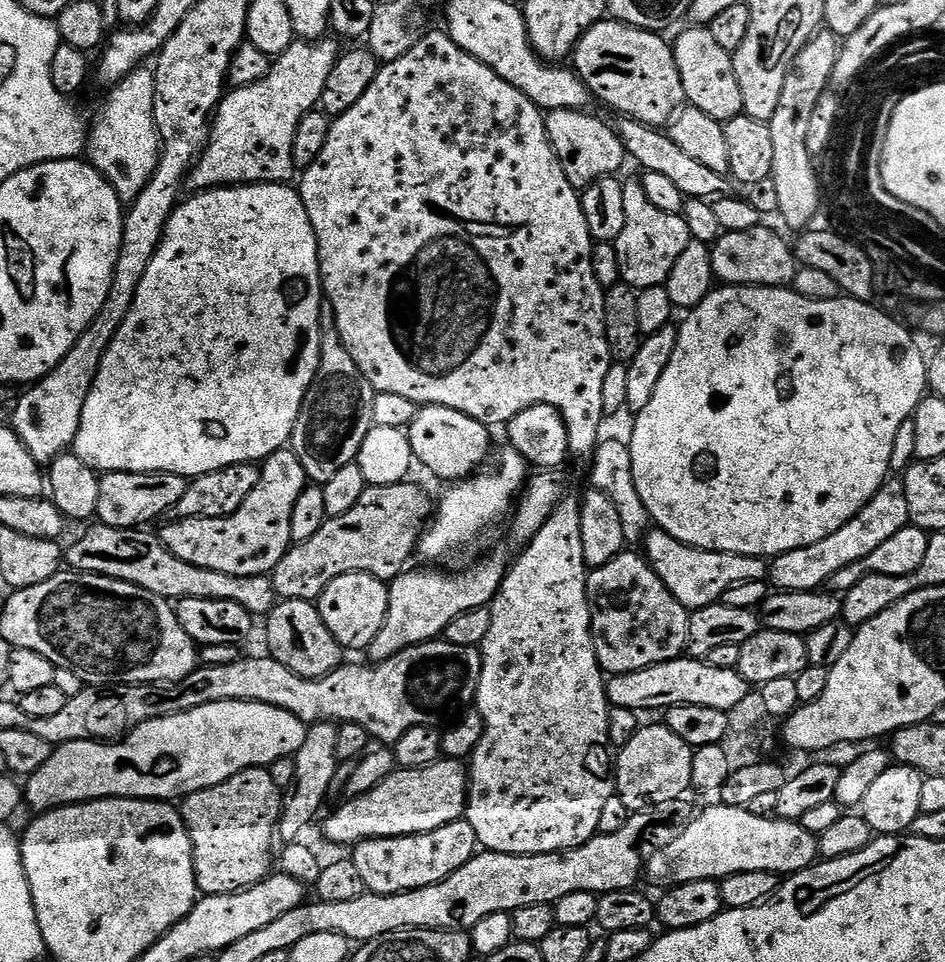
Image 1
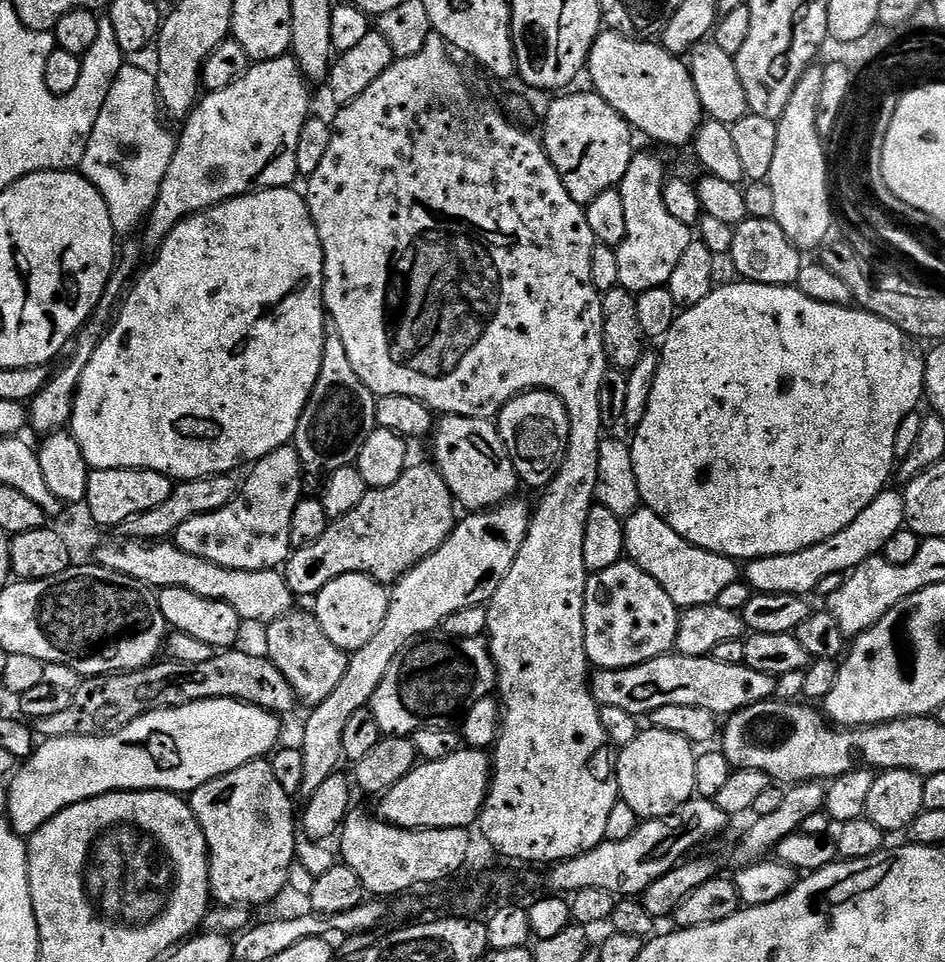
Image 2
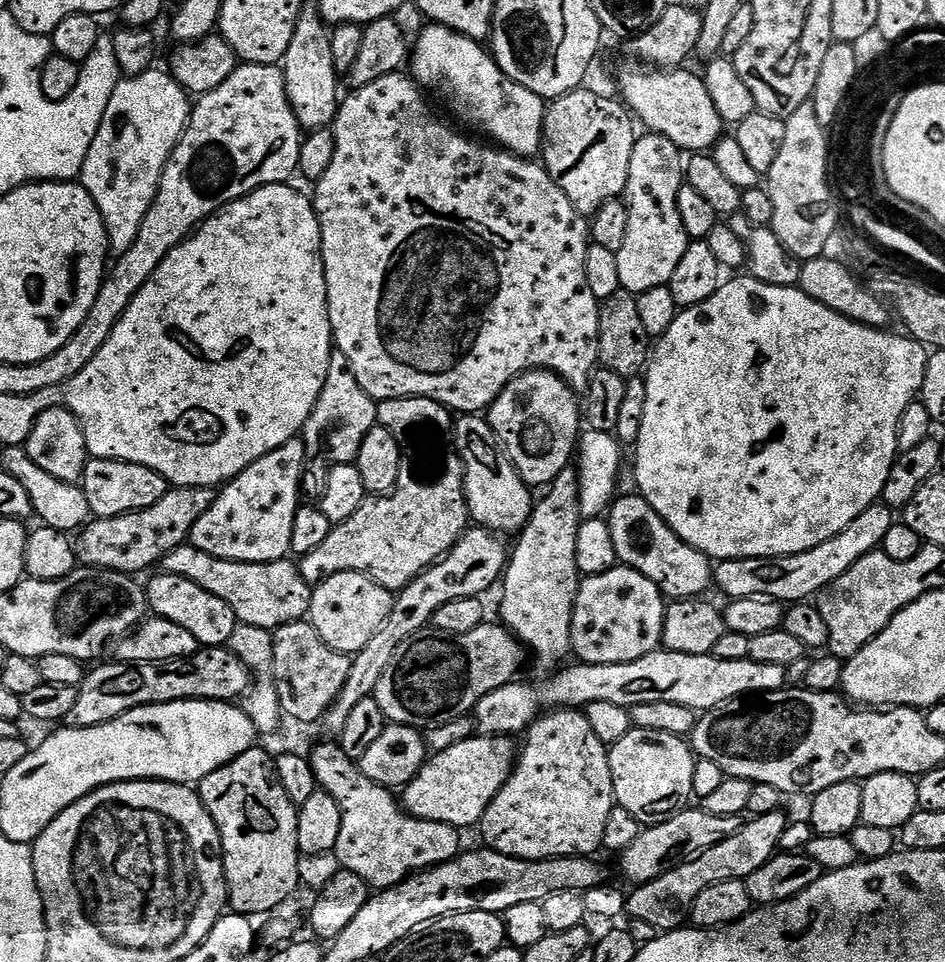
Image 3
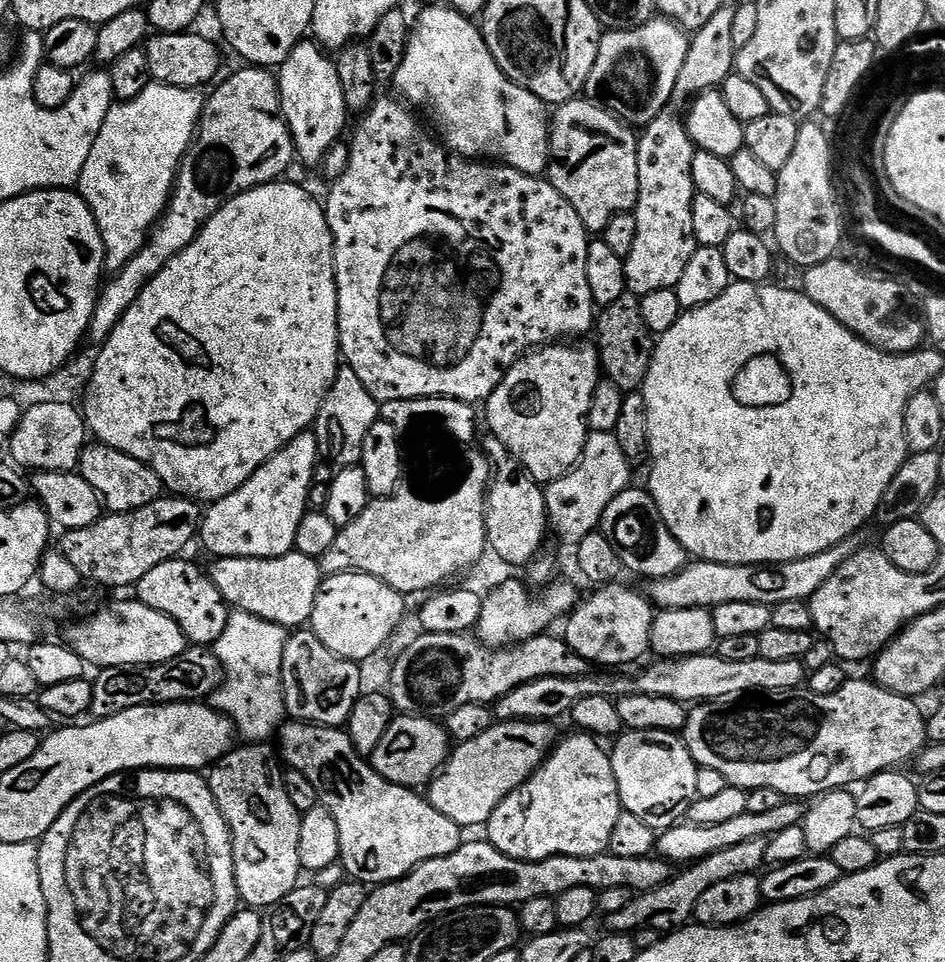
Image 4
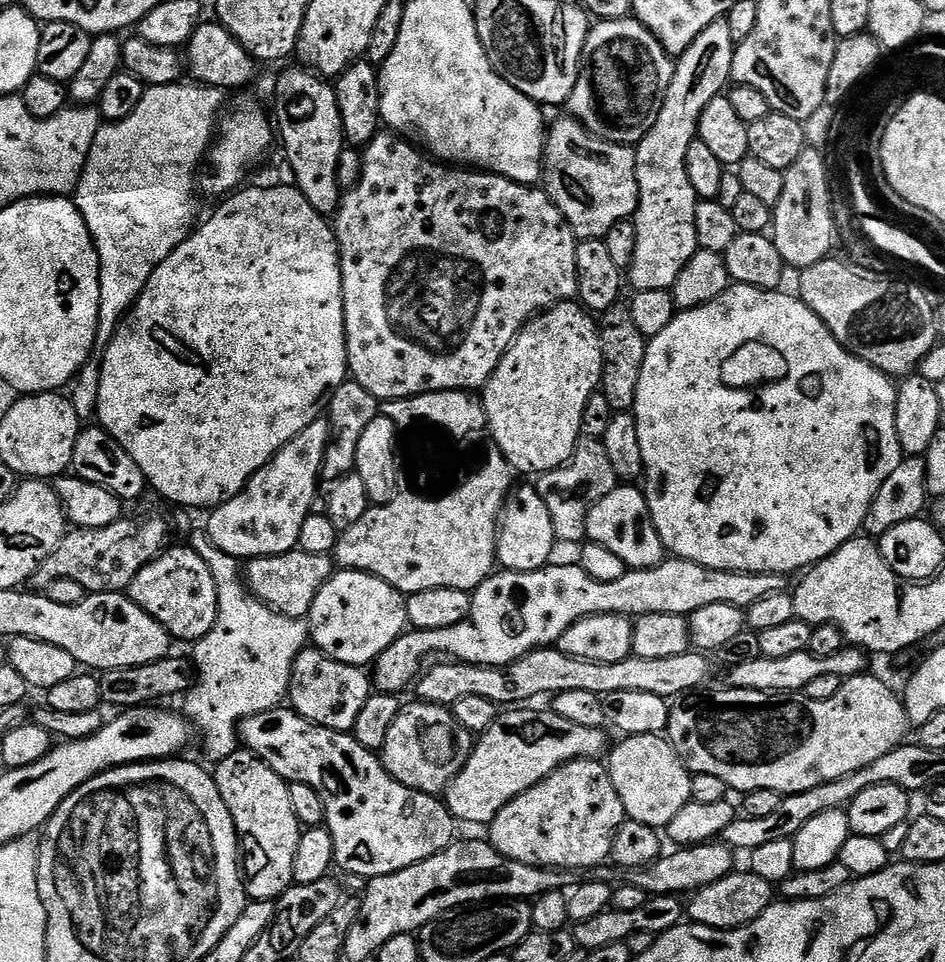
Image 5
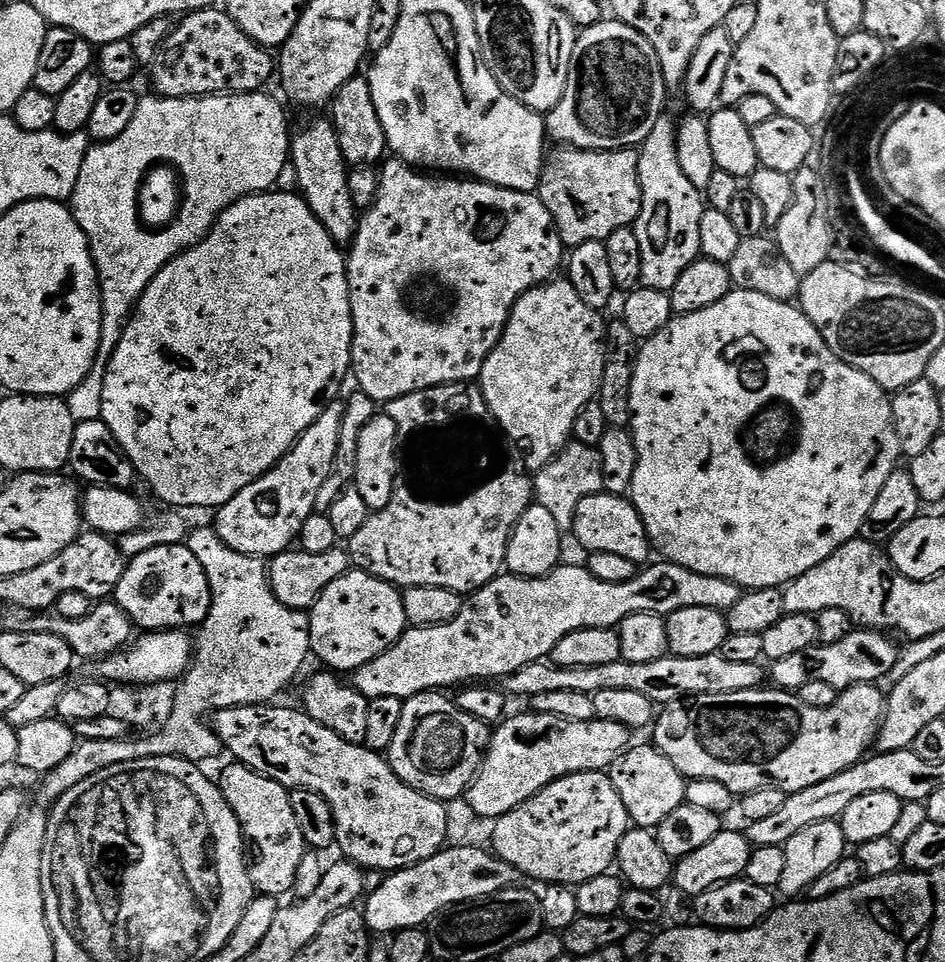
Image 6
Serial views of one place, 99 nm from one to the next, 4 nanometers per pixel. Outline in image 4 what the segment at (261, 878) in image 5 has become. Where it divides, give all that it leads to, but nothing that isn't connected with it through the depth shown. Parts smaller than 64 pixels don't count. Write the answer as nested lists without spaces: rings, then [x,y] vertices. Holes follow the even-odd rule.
[[[245,743],[244,748],[233,747],[221,760],[216,761],[211,769],[212,776],[207,777],[209,788],[218,802],[218,810],[223,814],[232,835],[232,857],[234,858],[234,878],[241,901],[249,909],[267,910],[274,907],[290,890],[301,883],[302,869],[298,858],[298,830],[301,813],[294,810],[294,802],[290,802],[284,785],[284,772],[278,763],[278,756],[272,752],[267,743]]]

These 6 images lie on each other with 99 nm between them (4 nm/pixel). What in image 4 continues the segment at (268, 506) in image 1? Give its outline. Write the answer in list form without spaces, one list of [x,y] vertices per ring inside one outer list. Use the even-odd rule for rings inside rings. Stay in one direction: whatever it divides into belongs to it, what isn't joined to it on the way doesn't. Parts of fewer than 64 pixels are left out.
[[[315,431],[299,432],[286,447],[278,450],[234,494],[215,501],[203,513],[198,529],[199,543],[204,543],[213,557],[274,558],[293,551],[298,522],[309,511],[308,491],[320,456]]]

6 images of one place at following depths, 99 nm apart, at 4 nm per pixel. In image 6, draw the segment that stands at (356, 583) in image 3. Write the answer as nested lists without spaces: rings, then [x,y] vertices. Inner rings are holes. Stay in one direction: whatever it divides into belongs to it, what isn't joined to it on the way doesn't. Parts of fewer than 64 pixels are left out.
[[[349,570],[344,576],[339,576],[330,586],[326,586],[324,593],[316,599],[316,604],[310,609],[309,638],[311,651],[321,660],[321,665],[335,670],[340,674],[351,674],[361,668],[366,662],[378,658],[409,627],[404,609],[404,597],[398,591],[397,585],[387,584],[369,572]]]

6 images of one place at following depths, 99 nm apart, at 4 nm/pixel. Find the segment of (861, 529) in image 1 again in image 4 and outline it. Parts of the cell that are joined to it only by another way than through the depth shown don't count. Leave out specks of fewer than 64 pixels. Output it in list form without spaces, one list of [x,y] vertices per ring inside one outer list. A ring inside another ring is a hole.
[[[859,535],[849,536],[842,543],[822,554],[810,558],[798,558],[785,564],[719,564],[709,560],[693,559],[685,564],[678,574],[670,574],[661,580],[653,580],[646,588],[647,599],[660,610],[686,610],[687,608],[713,609],[722,606],[722,602],[758,602],[773,605],[778,602],[809,601],[813,594],[842,564],[842,562],[859,552],[862,541]]]

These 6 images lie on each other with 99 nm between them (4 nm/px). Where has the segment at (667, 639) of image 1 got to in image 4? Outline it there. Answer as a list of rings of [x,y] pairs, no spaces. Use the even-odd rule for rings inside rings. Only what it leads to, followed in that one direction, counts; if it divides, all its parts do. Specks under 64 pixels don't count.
[[[623,583],[605,584],[597,587],[589,600],[581,599],[567,617],[562,639],[589,665],[605,664],[616,668],[619,664],[632,664],[649,655],[650,626],[654,605],[643,591],[623,588]]]

